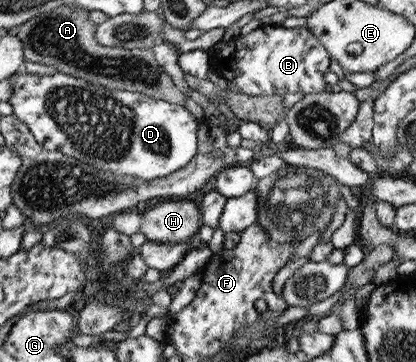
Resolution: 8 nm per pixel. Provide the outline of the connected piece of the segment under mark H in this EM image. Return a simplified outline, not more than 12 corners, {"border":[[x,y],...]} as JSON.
{"border":[[168,200],[144,211],[150,242],[188,242],[202,225],[193,201]]}

